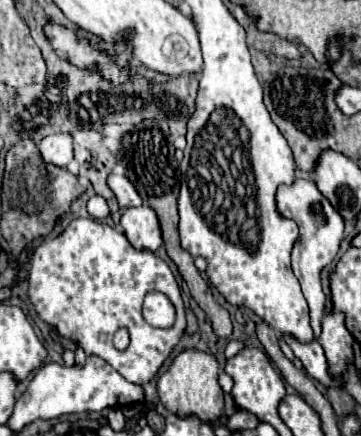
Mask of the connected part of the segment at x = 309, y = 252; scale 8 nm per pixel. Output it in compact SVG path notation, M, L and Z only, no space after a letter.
M294 179L294 183L290 183L290 185L280 185L276 189L276 207L282 217L296 221L296 225L300 229L300 237L292 249L292 271L296 273L296 277L302 285L302 293L310 305L312 329L318 337L320 335L320 317L324 315L324 301L326 301L326 295L322 293L320 273L328 263L332 263L332 259L336 257L336 253L340 249L342 237L344 237L344 219L340 217L340 213L336 213L336 209L330 205L330 201L318 191L314 179Z

